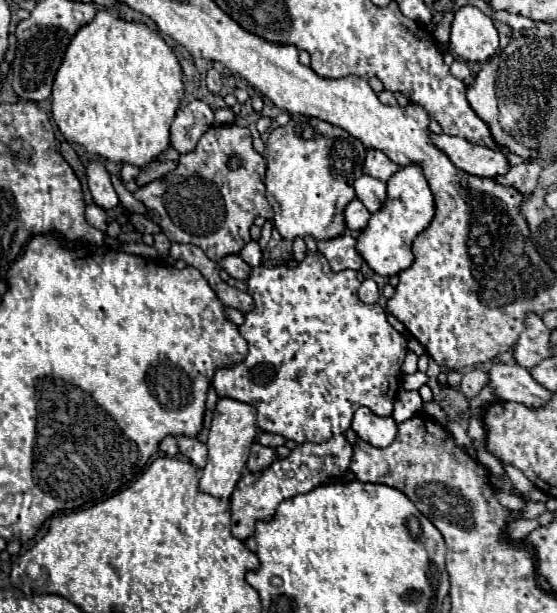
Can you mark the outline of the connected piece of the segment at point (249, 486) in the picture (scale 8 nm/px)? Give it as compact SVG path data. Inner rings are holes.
M345 434L331 436L321 444L299 444L287 458L273 462L269 468L261 472L245 472L237 482L231 494L231 532L241 542L253 536L255 522L259 518L271 518L275 508L287 500L297 496L299 492L311 492L317 486L323 486L335 478L341 478L351 462L351 444Z

